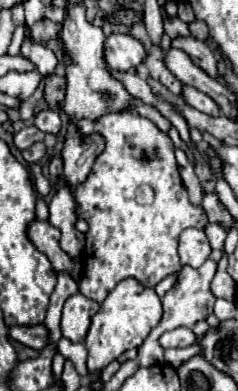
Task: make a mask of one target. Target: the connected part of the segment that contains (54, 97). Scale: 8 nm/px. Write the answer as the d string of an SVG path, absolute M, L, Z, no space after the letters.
M56 74L46 76L44 100L48 102L48 106L52 110L58 110L58 104L64 100L64 92L66 92L66 80L64 80L64 76L56 76Z

